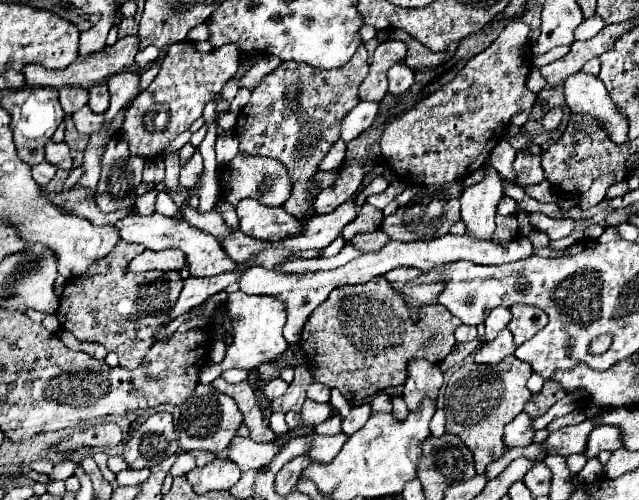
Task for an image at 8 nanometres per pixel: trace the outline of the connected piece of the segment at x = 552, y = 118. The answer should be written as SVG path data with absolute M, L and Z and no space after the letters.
M552 108L552 110L548 110L548 112L544 114L544 118L542 118L544 130L556 130L556 128L560 126L560 122L562 122L562 116L564 116L562 108Z

